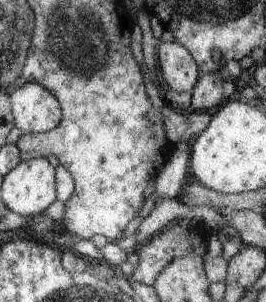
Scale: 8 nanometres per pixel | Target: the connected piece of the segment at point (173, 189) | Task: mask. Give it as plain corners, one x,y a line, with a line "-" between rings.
190,144
173,145
175,151
153,184
153,198
177,198
189,175

